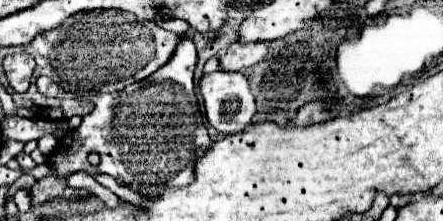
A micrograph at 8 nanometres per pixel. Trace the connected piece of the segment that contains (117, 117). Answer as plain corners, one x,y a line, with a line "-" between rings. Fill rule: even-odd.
184,35
178,51
166,67
160,67
154,75
124,87
114,93
96,93
92,97
94,111
82,117
82,125
68,131
50,153
50,169
54,175
36,181
30,189
32,201
38,205
54,197
84,197
86,191
70,189
64,177
80,169
90,173
108,173
120,185
128,185
140,195
158,195
160,185
182,187
194,177
194,163
202,151
212,143
208,131
202,123
194,93
194,67
196,67
196,47
190,37
-
88,153
100,153
100,163
90,165

